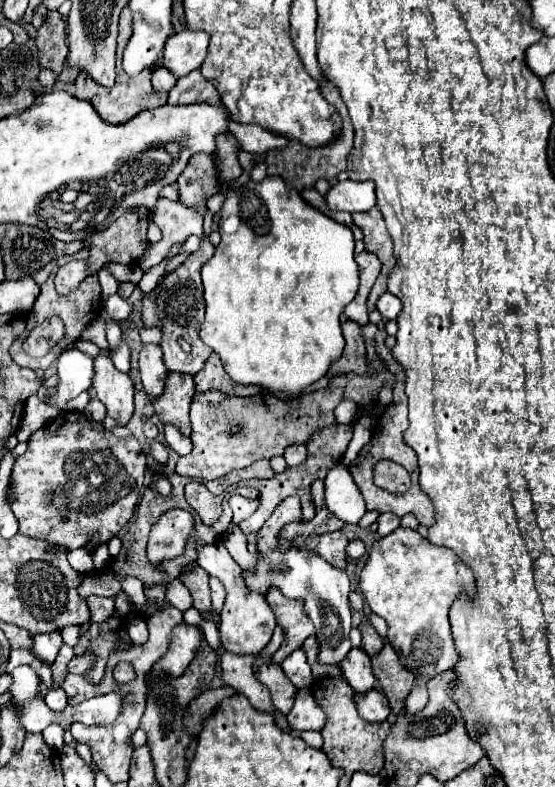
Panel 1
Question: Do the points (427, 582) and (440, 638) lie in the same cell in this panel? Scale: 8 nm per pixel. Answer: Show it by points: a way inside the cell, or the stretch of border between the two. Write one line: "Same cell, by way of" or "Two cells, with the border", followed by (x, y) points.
Same cell, by way of (426, 612)

